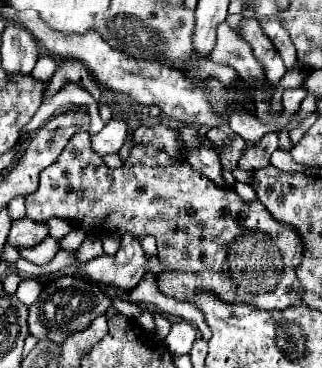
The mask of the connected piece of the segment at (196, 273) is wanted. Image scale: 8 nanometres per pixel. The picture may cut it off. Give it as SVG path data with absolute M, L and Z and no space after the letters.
M86 131L76 133L58 161L42 173L38 191L26 197L26 217L40 223L60 217L70 223L80 223L76 227L82 229L118 231L120 235L132 233L134 237L152 235L158 243L158 257L168 265L166 273L158 279L158 289L180 301L190 301L194 293L206 289L226 303L242 301L264 311L274 311L298 305L304 291L296 277L296 267L302 261L302 239L292 227L274 221L260 201L244 203L236 191L216 187L186 161L174 163L166 153L148 157L144 147L134 147L126 165L120 169L108 169L102 157L90 149L90 133Z

